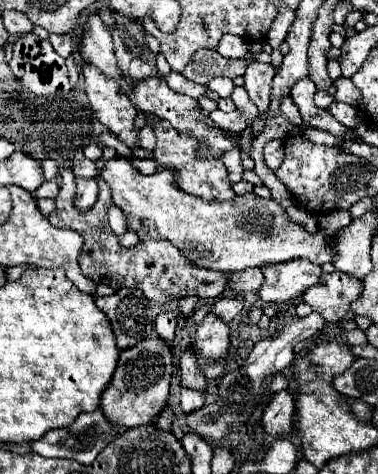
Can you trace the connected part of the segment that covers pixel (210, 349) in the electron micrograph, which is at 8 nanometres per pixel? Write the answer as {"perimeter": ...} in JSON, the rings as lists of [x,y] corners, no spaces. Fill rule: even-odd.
{"perimeter":[[[208,313],[198,325],[196,339],[192,349],[198,355],[198,365],[202,367],[208,379],[220,377],[224,373],[222,365],[212,365],[218,359],[224,359],[228,353],[228,325],[218,315]]]}

